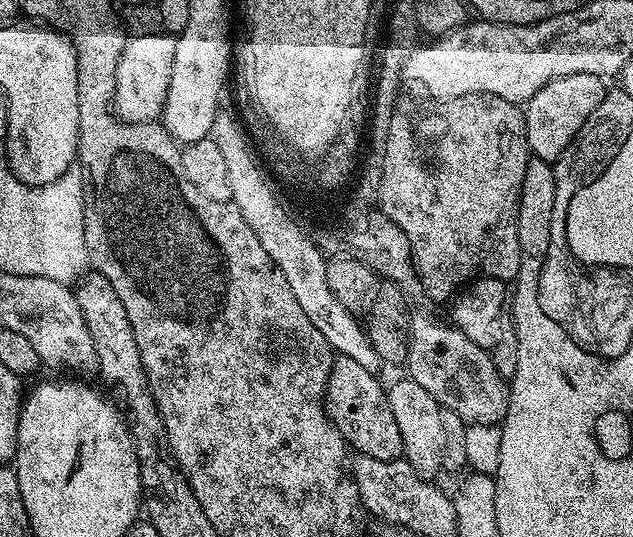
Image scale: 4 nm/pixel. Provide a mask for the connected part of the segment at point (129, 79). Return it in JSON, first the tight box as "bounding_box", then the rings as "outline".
{"bounding_box":[114,34,176,123],"outline":[[[171,34],[134,35],[125,42],[116,70],[114,111],[126,123],[146,123],[161,118],[164,102],[168,100],[170,79],[176,49]]]}

